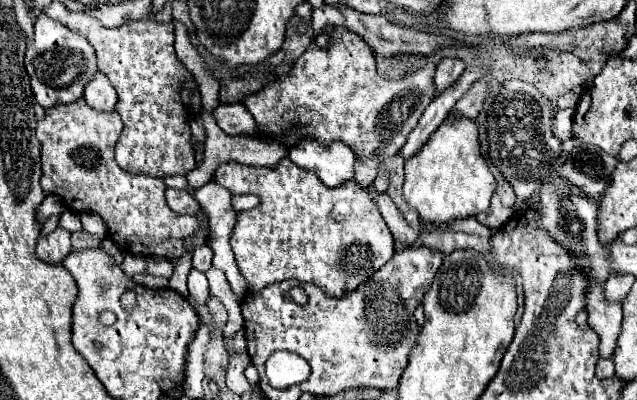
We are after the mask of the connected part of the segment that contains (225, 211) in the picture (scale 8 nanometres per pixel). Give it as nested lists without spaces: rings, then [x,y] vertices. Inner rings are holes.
[[[208,182],[208,184],[204,184],[202,188],[194,190],[192,196],[194,196],[194,198],[198,200],[198,204],[206,210],[206,214],[209,218],[209,231],[206,244],[214,252],[212,266],[220,267],[222,269],[228,279],[232,291],[240,298],[243,298],[247,294],[247,281],[240,274],[236,260],[234,260],[234,253],[232,248],[230,248],[230,234],[232,234],[232,230],[234,230],[234,226],[236,226],[236,216],[238,216],[236,210],[232,208],[232,194],[230,194],[224,186],[216,184],[216,182]]]

